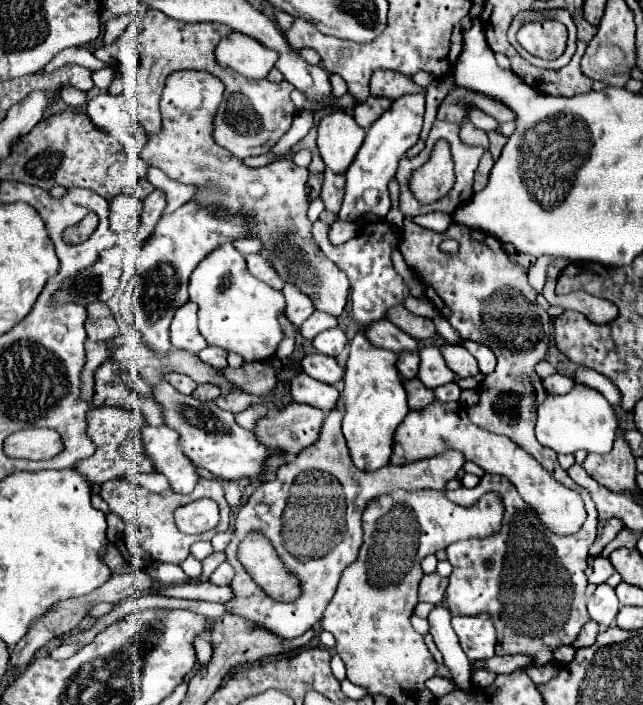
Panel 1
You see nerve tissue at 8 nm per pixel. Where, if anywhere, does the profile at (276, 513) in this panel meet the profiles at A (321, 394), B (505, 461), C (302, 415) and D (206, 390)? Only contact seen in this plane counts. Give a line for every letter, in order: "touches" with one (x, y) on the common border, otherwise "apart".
A: touches (333, 408)
B: touches (431, 456)
C: touches (314, 441)
D: apart

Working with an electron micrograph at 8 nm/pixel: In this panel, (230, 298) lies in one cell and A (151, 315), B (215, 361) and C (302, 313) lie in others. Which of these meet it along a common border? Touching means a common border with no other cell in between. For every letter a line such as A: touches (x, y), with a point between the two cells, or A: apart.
A: touches (197, 264)
B: touches (219, 346)
C: touches (285, 300)

